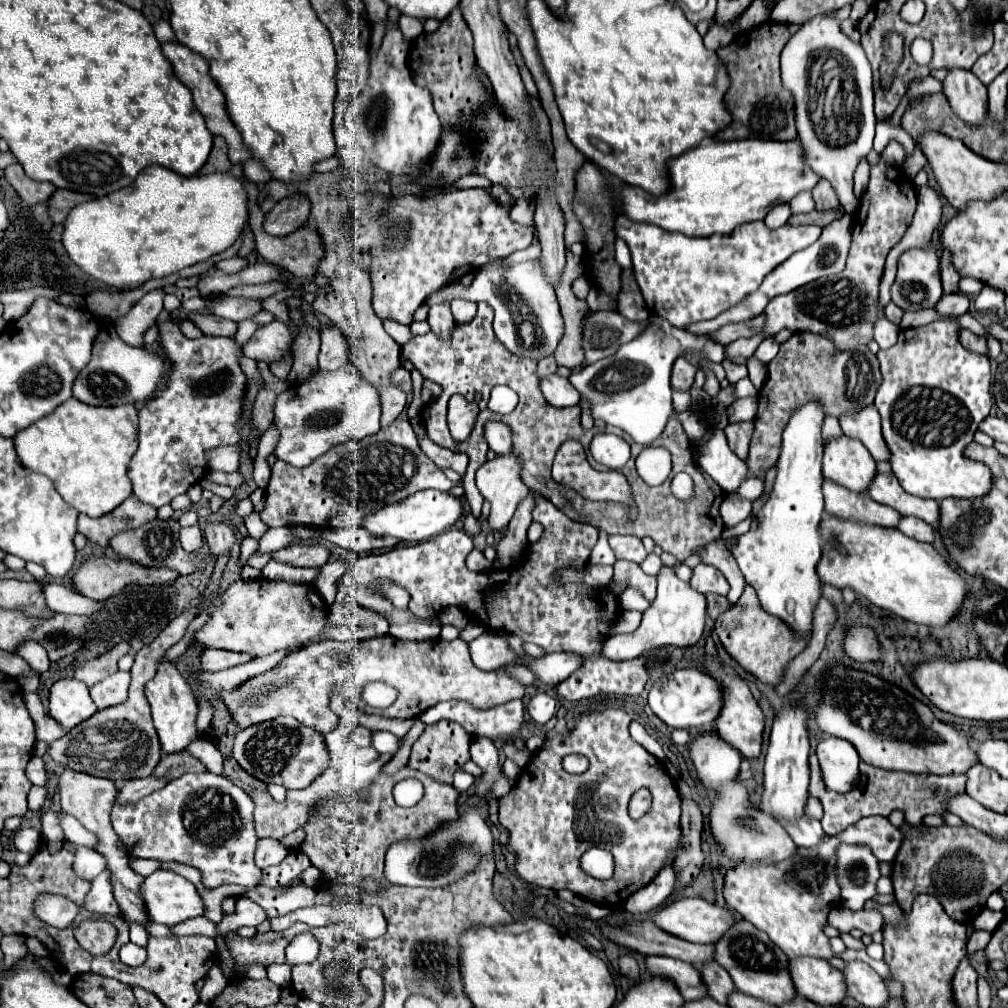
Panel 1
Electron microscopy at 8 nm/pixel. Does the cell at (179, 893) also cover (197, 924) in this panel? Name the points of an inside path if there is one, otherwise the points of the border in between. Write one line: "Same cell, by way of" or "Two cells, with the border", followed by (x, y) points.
Two cells, with the border (169, 926), (185, 922), (186, 920), (192, 919), (193, 917), (203, 916)

